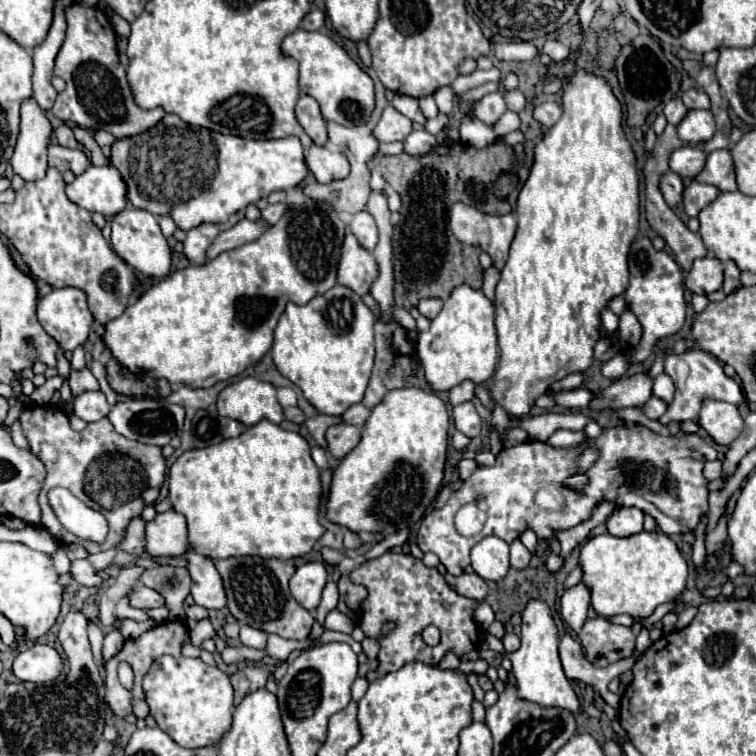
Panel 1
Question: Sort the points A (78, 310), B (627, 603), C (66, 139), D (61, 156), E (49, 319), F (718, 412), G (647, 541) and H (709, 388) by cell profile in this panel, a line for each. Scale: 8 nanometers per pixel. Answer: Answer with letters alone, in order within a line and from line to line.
A E
B G
C
D
F
H

